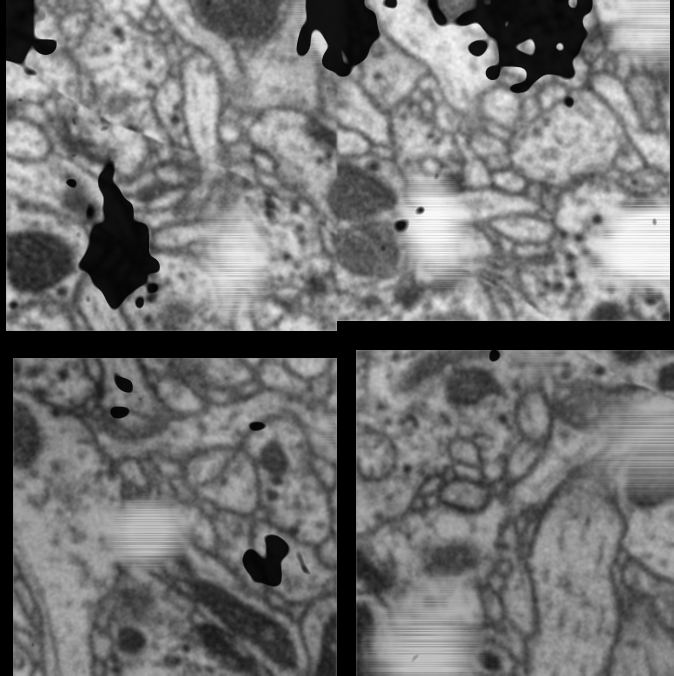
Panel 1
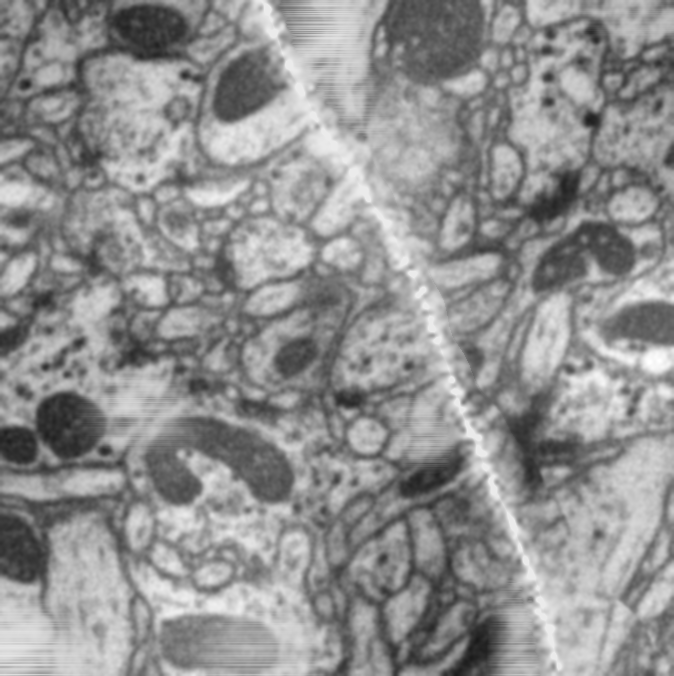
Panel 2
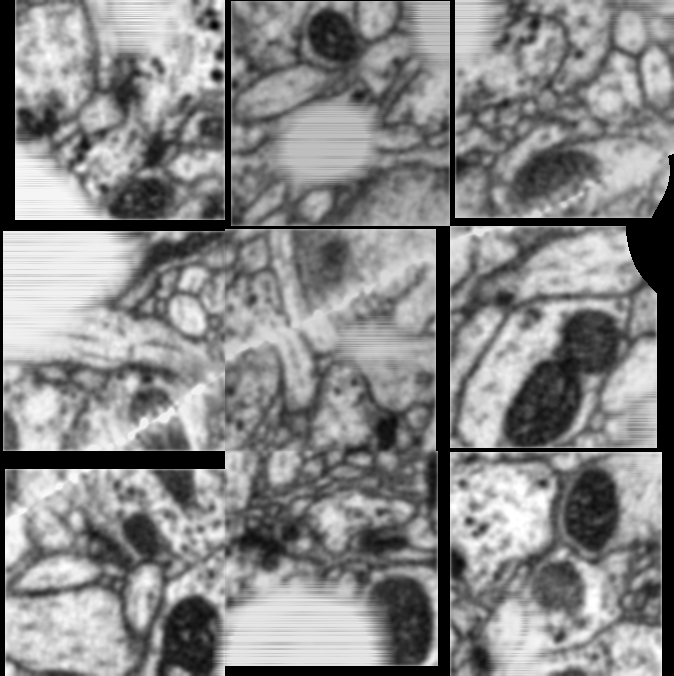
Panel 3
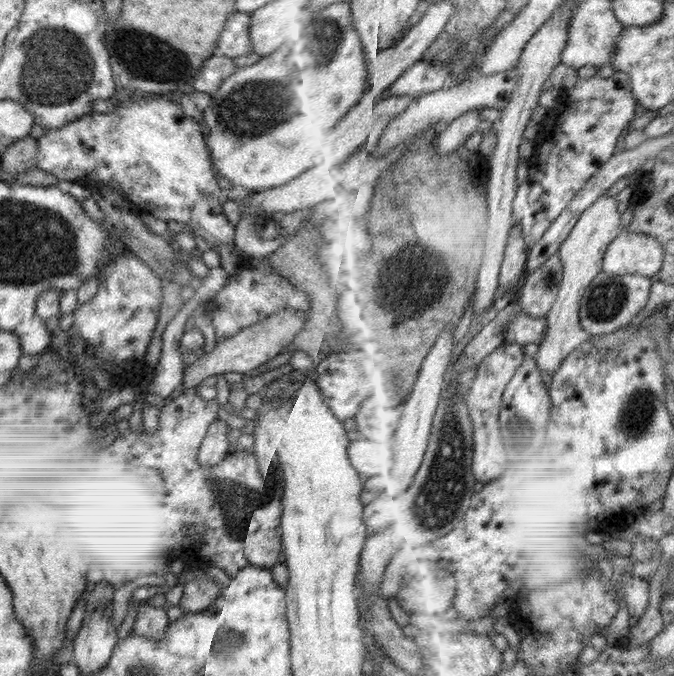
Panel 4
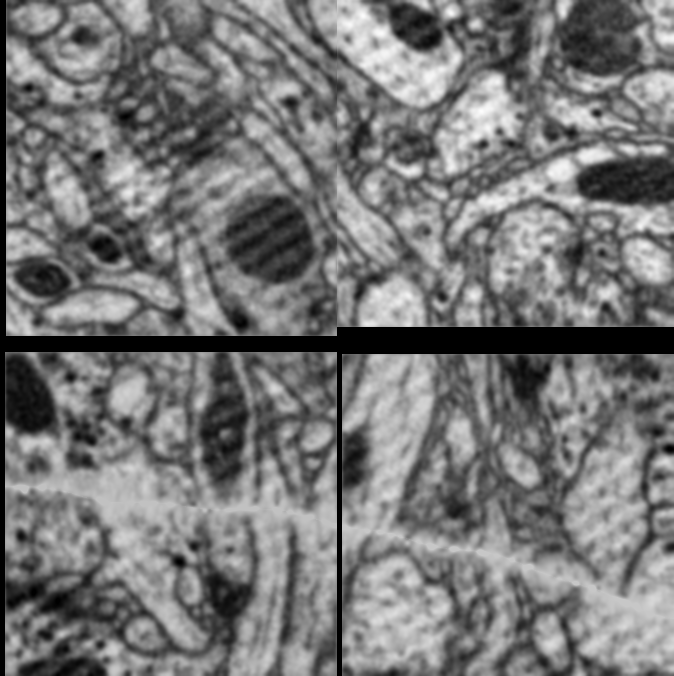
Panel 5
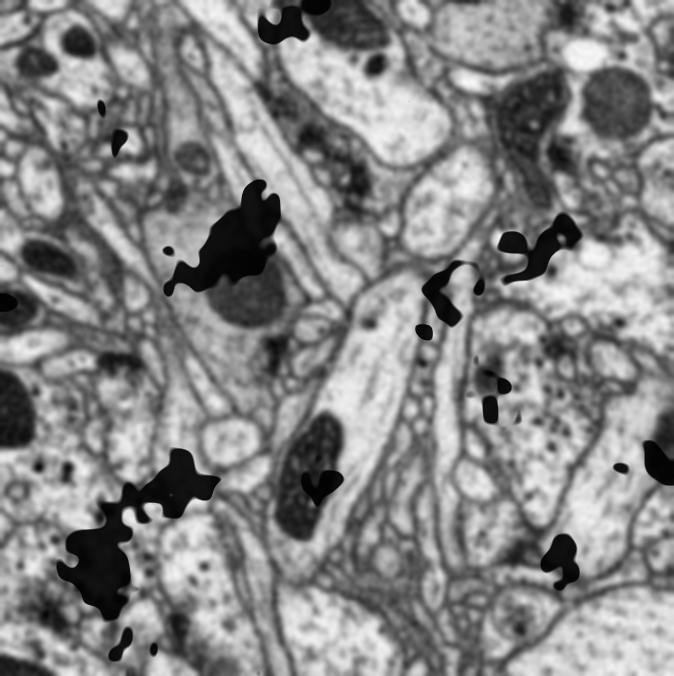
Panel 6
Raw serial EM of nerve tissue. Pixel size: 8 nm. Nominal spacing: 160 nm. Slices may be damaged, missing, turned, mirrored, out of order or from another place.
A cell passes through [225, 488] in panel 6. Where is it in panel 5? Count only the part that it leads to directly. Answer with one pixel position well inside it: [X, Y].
[317, 435]

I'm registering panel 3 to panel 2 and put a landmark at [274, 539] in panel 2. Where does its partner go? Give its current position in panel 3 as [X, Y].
[96, 417]

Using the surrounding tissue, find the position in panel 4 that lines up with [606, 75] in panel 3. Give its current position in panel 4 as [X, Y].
[572, 23]

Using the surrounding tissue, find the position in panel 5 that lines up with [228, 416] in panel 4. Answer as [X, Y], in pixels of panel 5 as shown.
[449, 376]

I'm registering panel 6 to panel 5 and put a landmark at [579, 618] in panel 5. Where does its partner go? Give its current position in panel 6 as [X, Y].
[545, 665]

